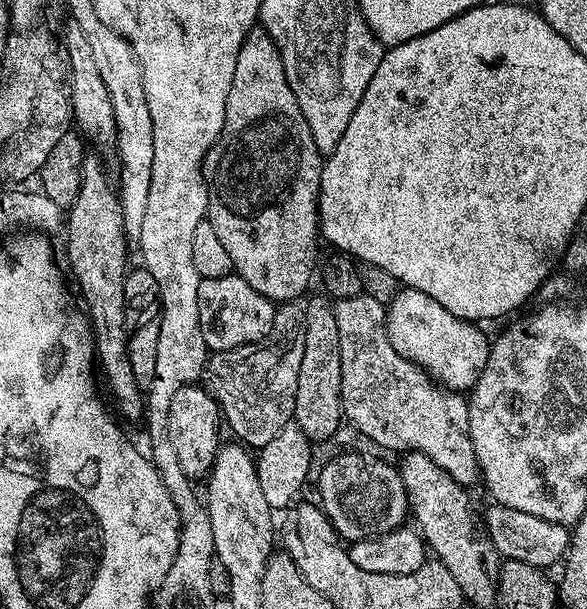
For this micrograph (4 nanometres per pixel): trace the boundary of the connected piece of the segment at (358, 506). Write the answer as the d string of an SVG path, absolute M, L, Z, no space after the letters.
M340 453L320 473L318 504L345 542L380 537L401 528L410 513L410 498L399 468L364 453Z

